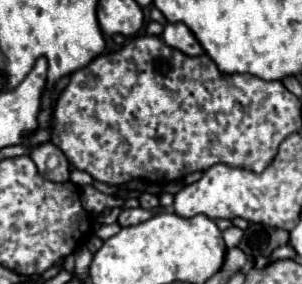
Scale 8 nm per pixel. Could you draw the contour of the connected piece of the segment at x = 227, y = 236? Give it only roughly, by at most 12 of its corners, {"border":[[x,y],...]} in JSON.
{"border":[[231,226],[223,232],[227,248],[239,244],[243,230]]}

